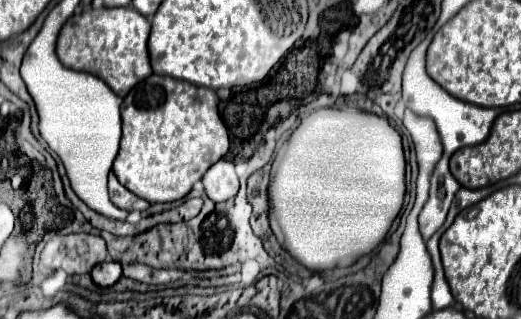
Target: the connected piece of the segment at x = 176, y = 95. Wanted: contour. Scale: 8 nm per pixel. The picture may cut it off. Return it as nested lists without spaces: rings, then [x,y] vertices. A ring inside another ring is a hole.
[[[150,75],[140,81],[122,103],[122,141],[114,159],[114,175],[134,195],[140,195],[148,203],[172,203],[186,197],[196,181],[220,161],[230,149],[228,131],[220,119],[218,95],[208,87],[198,87],[188,81],[172,79],[166,75]]]

